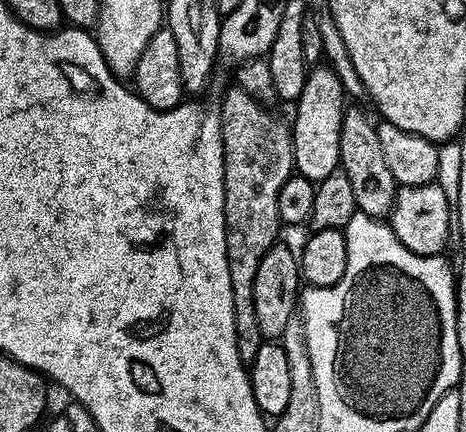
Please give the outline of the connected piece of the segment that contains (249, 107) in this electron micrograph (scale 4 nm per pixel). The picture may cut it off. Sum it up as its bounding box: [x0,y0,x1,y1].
[219,87,296,365]

